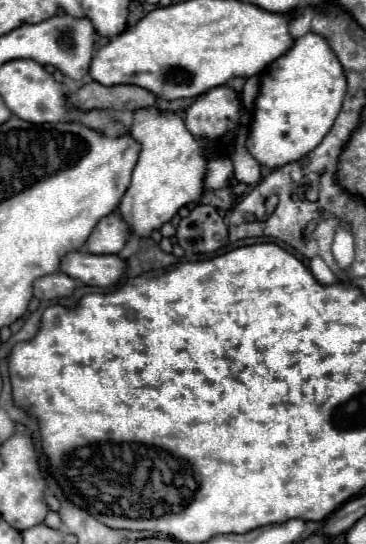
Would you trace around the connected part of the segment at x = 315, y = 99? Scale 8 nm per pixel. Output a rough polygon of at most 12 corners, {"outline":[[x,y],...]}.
{"outline":[[318,33],[260,75],[250,155],[300,161],[334,125],[344,67]]}

